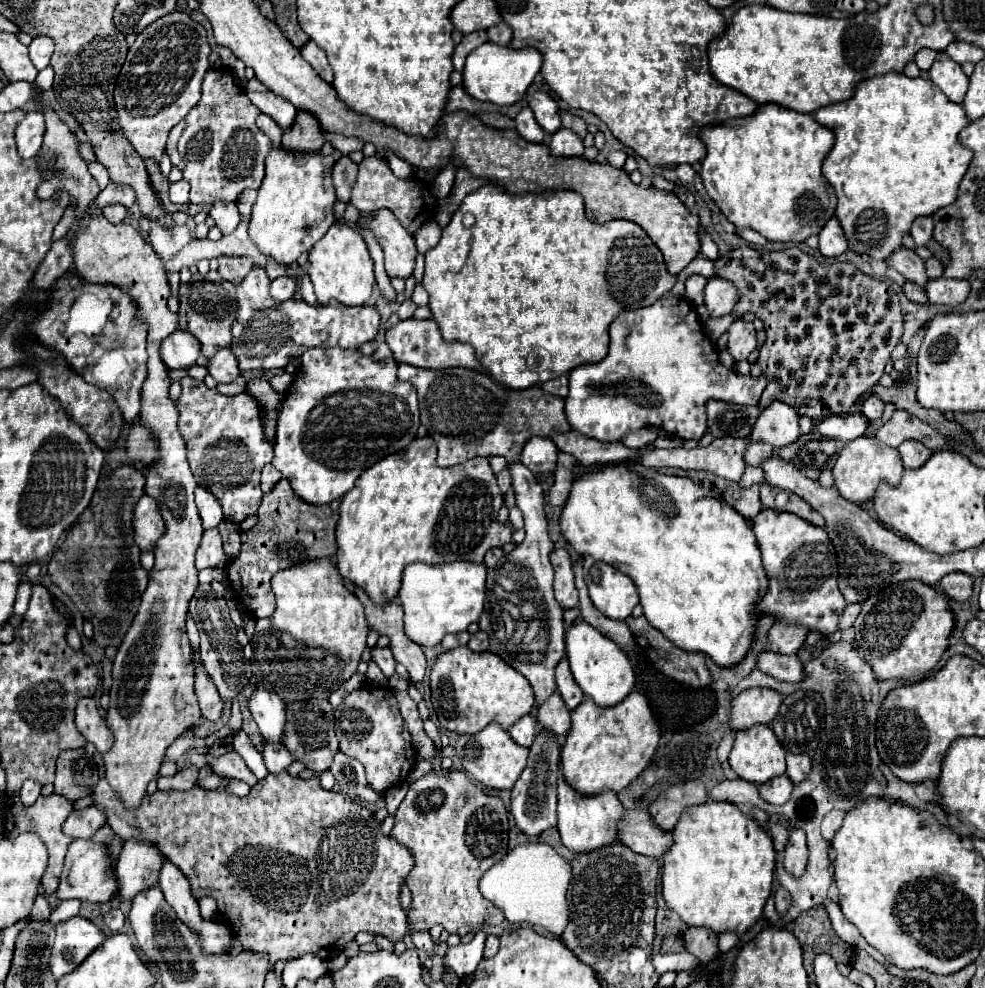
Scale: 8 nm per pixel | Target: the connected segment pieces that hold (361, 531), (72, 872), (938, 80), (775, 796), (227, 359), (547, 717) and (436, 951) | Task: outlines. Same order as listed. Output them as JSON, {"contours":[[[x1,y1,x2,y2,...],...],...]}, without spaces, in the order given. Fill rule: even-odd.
{"contours":[[[416,438,406,452,388,456,366,470,358,484,342,498,340,520,336,526,336,566,344,580,358,584,374,604,392,602,398,598,402,572,408,564,448,564,454,560,482,562,490,548,502,548,512,542,512,530,498,524,496,516,504,504,504,496,496,484,496,476,486,458,472,458,458,466,438,468,434,440]],[[74,840,68,846,64,868,60,874,60,884,56,896,60,902,64,900,80,900,80,902,108,902,110,896,118,894,118,882,114,876,106,880,106,868,110,868,110,860,102,856,102,842,92,840]],[[936,52,936,60,932,68,928,70,930,80,952,100,952,102,962,102,966,88,968,88,968,78,962,72,962,68,950,60,946,52]],[[786,774,778,776,778,778,772,778,768,780,766,784,762,784,758,790,760,790,760,796,770,802,770,804,784,804,790,794,792,794,792,788,794,784,790,782,790,778]],[[222,348,222,352,216,352,214,358,210,358,208,372,216,382,228,384,240,376,238,360,234,358,234,354,228,348]],[[554,690,536,710,538,724,542,728,550,728,558,732,558,736,564,736,570,730,570,710,566,708,562,696,558,690]],[[414,932,411,934,412,941,418,950,427,951,429,955,438,955,444,958,446,946,437,946,432,942,429,932]]]}

